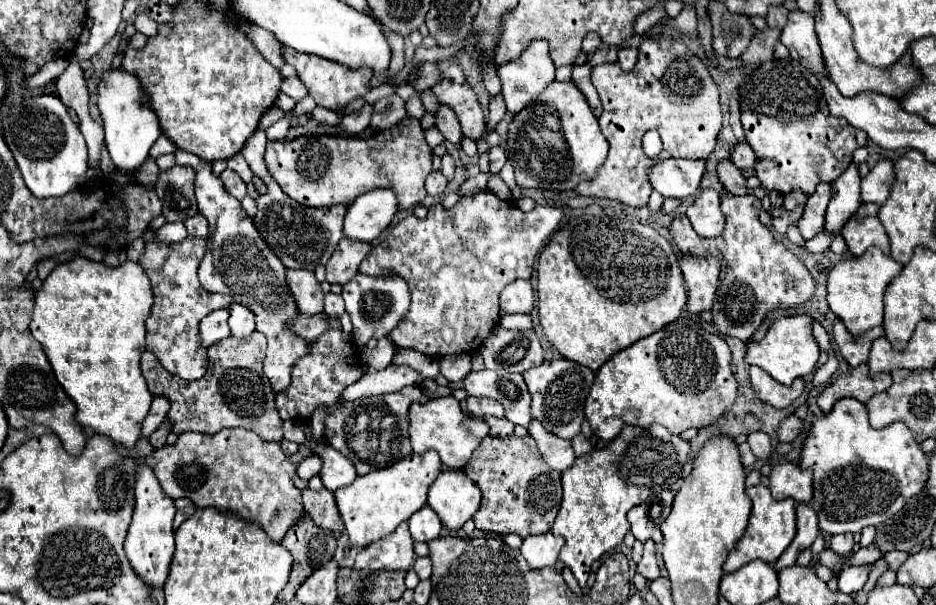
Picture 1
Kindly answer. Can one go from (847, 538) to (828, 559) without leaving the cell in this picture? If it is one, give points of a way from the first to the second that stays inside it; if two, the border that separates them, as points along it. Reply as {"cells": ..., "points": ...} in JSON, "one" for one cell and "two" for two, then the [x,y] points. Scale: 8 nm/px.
{"cells":"two","points":[[828,546],[839,555],[844,555],[852,551]]}

